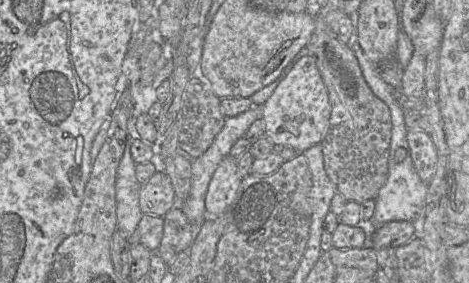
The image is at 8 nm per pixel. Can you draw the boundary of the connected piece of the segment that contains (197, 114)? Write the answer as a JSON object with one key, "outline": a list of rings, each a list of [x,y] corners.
{"outline":[[[192,77],[189,79],[183,93],[181,111],[176,120],[179,120],[178,153],[191,162],[211,146],[224,126],[226,117],[221,111],[220,101],[209,87],[209,83],[204,84],[200,79]]]}

